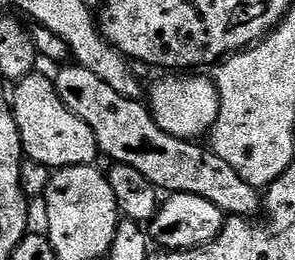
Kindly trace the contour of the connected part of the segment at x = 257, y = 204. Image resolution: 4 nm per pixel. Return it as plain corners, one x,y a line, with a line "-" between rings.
68,63
58,70
60,72
54,73
53,79
61,102
65,102
65,106
73,110
73,114
77,114
77,118
81,118
85,126
93,130
100,153
104,157
107,155
108,161
133,166
140,174
145,174
145,178
149,178
149,182
153,182
155,188
164,193
180,192
181,194
197,194
197,198
209,198
209,202
213,202
213,206
217,206
228,217
251,218
256,215
254,212
261,208
260,189
249,186
249,182
245,182
245,178
241,178
241,174
237,174
237,170
233,170
233,166
229,166
229,162
225,162
225,158
211,151
210,147
203,145
202,148
199,145
202,143
195,140
182,140
173,134
165,134
165,130
157,126
157,122
151,116
151,109
146,103
130,100
117,94
117,90
109,86
109,82
97,78
93,70
85,70
77,63

